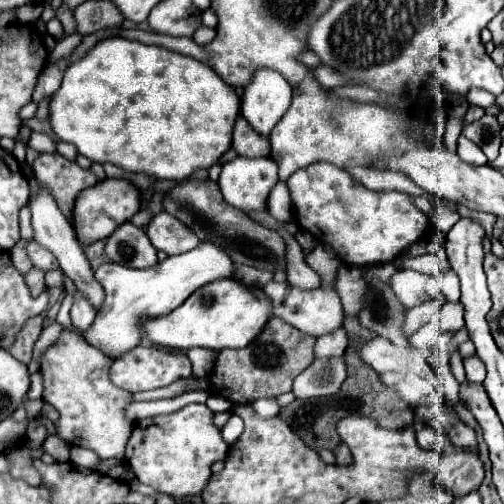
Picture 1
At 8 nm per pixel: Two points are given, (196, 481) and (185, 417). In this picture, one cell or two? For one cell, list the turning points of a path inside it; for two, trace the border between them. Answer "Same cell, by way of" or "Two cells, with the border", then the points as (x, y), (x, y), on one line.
Same cell, by way of (180, 449)

